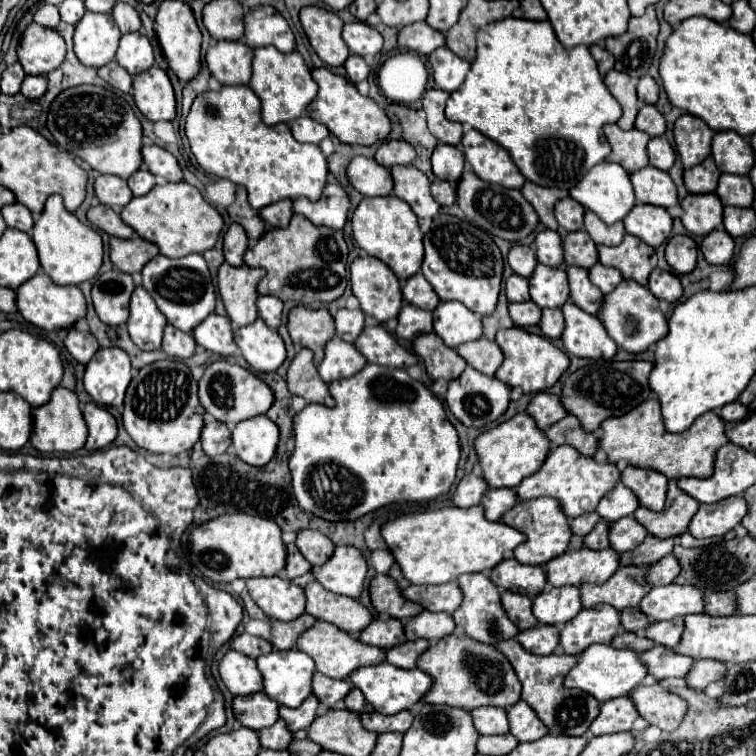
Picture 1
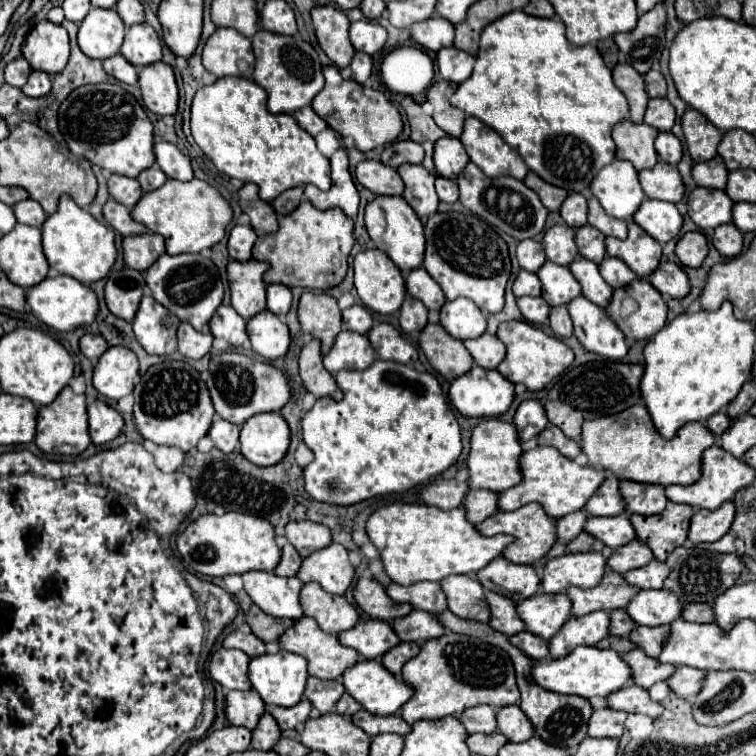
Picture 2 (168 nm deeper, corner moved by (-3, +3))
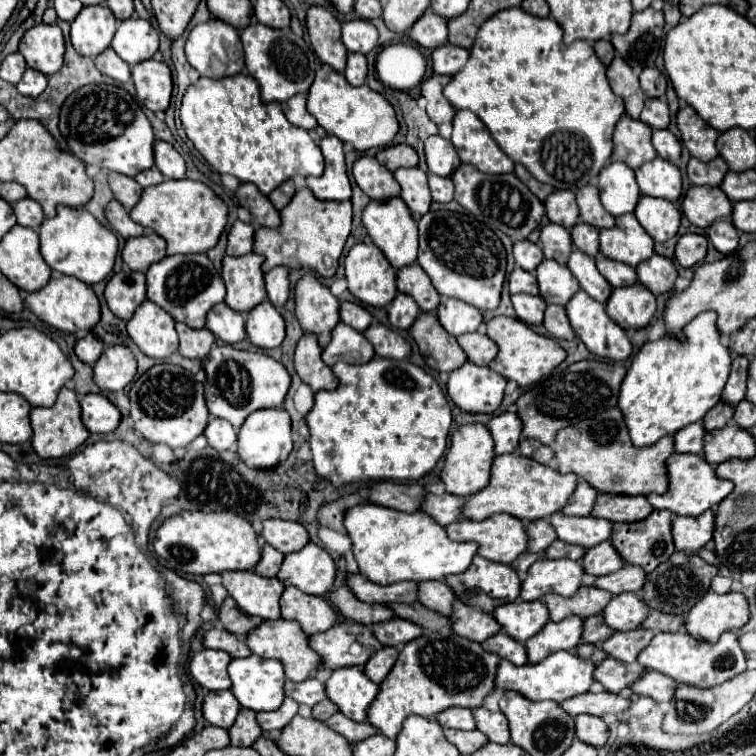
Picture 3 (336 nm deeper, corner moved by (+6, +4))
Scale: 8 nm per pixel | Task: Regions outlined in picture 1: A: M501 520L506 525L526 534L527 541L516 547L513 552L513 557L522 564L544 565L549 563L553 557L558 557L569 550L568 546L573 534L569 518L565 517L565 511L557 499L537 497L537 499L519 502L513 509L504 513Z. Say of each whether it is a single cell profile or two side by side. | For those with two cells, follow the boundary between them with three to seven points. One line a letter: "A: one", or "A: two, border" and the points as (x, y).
A: one

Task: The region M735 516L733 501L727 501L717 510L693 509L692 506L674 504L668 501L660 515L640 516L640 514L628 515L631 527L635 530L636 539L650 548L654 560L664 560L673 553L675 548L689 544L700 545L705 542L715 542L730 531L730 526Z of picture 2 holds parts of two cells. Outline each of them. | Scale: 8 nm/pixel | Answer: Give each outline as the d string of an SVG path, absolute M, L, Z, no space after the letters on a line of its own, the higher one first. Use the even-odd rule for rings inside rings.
M668 501L660 515L628 515L636 539L650 548L654 560L664 560L675 548L687 545L688 532L694 509L692 506Z
M727 501L717 510L694 509L690 521L688 541L689 546L705 542L715 542L730 531L735 516L733 501Z

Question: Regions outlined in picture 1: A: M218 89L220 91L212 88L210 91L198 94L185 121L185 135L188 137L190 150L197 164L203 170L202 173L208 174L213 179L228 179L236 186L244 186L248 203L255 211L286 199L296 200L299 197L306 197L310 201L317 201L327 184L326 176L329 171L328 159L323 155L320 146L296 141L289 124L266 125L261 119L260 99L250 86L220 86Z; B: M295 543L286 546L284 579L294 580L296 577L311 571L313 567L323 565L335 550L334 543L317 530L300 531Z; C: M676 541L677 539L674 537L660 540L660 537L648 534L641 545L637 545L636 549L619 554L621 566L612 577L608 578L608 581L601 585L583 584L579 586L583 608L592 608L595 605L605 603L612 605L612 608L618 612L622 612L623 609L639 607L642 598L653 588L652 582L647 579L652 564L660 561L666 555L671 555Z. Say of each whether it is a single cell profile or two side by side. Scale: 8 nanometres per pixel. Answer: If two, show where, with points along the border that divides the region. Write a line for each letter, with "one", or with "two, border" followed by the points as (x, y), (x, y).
A: one
B: two, border (295, 543), (299, 552), (312, 567)
C: two, border (651, 564), (639, 565), (630, 563), (621, 566)

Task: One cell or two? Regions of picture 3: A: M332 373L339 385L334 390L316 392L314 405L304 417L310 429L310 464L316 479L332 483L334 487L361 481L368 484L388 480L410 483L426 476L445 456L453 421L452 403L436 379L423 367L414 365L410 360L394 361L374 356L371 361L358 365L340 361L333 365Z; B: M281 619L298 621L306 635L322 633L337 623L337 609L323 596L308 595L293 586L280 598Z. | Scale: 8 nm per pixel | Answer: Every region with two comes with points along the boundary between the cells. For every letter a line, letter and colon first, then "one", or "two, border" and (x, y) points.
A: one
B: one

